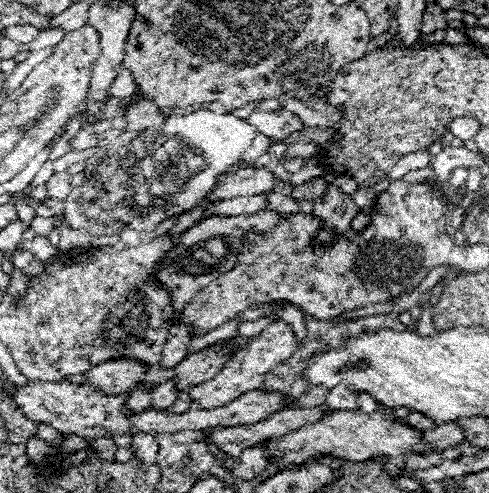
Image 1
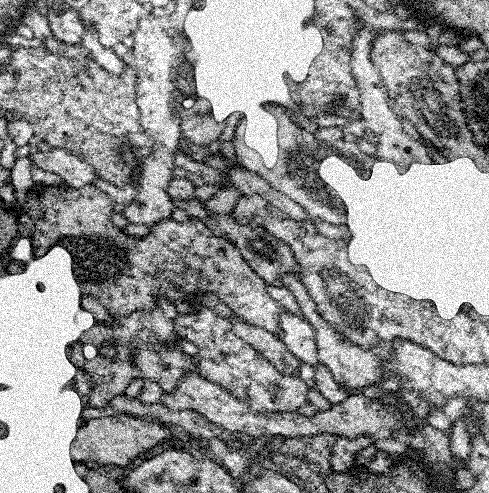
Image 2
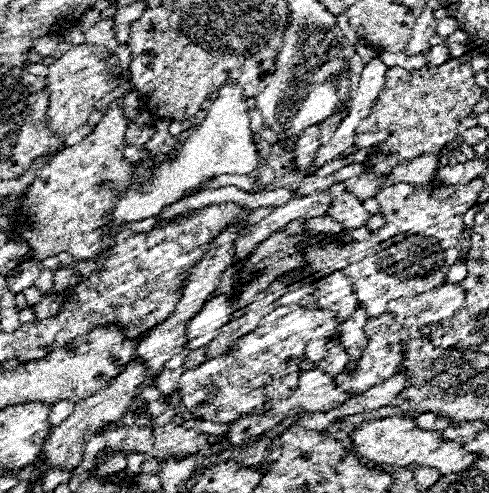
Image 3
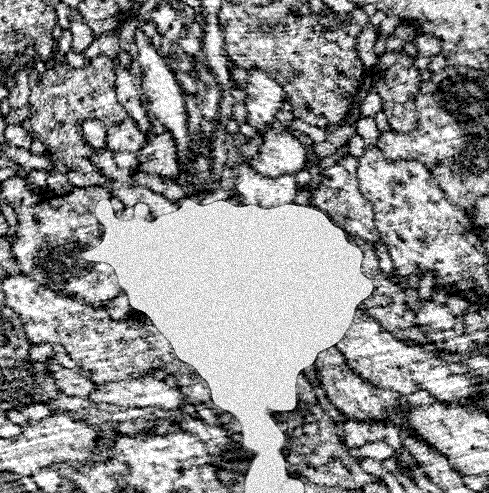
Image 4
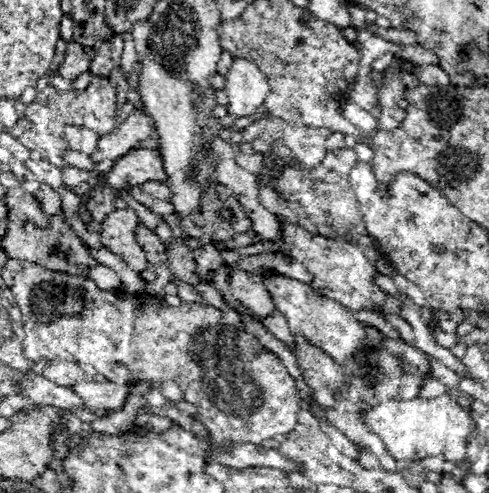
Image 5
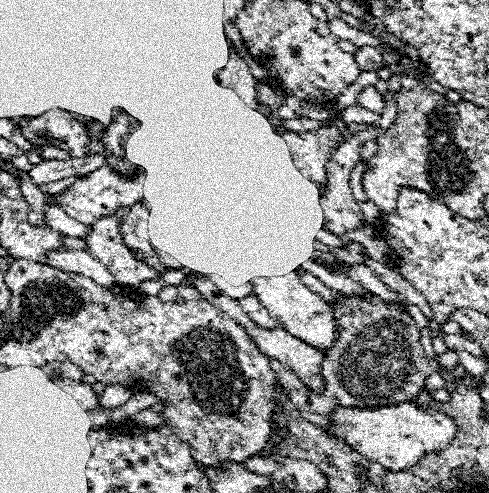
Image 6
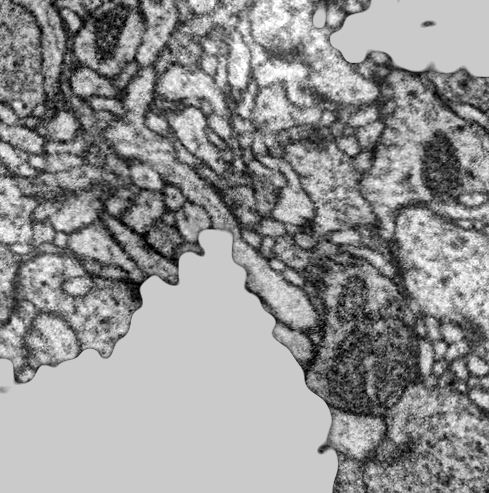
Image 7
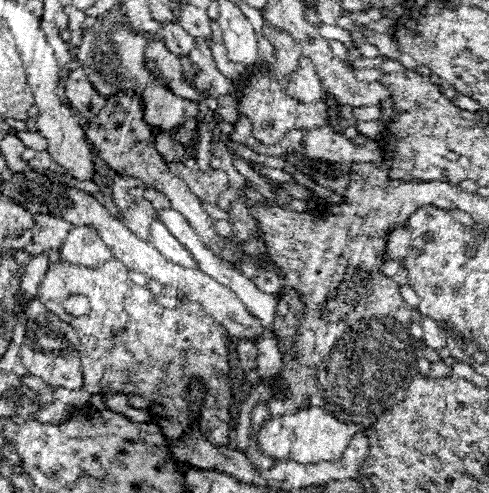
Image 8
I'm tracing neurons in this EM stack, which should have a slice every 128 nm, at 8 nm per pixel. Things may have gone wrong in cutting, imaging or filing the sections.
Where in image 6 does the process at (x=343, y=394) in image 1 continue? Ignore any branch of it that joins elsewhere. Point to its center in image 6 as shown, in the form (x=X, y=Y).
(x=219, y=391)

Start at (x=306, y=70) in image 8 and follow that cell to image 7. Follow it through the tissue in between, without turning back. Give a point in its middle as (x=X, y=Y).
(x=293, y=75)

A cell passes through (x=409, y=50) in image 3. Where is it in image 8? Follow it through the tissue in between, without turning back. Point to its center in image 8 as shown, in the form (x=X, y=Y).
(x=80, y=95)

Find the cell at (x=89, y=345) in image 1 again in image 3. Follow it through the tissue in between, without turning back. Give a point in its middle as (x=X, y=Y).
(x=142, y=280)

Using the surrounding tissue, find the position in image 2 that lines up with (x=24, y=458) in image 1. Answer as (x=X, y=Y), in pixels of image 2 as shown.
(x=471, y=457)

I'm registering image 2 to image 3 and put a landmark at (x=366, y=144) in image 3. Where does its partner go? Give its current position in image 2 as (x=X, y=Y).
(x=122, y=144)

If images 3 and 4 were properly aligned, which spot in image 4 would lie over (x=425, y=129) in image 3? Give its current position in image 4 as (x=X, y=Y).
(x=68, y=123)

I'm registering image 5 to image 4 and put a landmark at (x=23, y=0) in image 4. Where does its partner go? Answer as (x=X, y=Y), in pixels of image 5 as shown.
(x=16, y=17)

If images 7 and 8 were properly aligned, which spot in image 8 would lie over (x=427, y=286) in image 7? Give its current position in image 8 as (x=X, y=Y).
(x=429, y=283)

